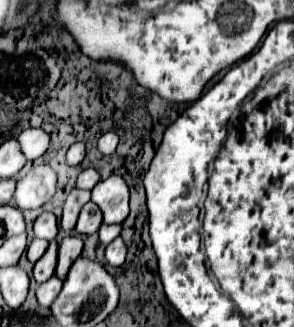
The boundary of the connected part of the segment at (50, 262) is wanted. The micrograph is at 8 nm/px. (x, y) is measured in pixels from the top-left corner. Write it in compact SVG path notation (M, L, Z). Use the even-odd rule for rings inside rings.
M49 242L49 248L45 250L45 254L37 260L33 276L37 280L37 284L49 280L55 274L55 266L57 266L57 242Z

